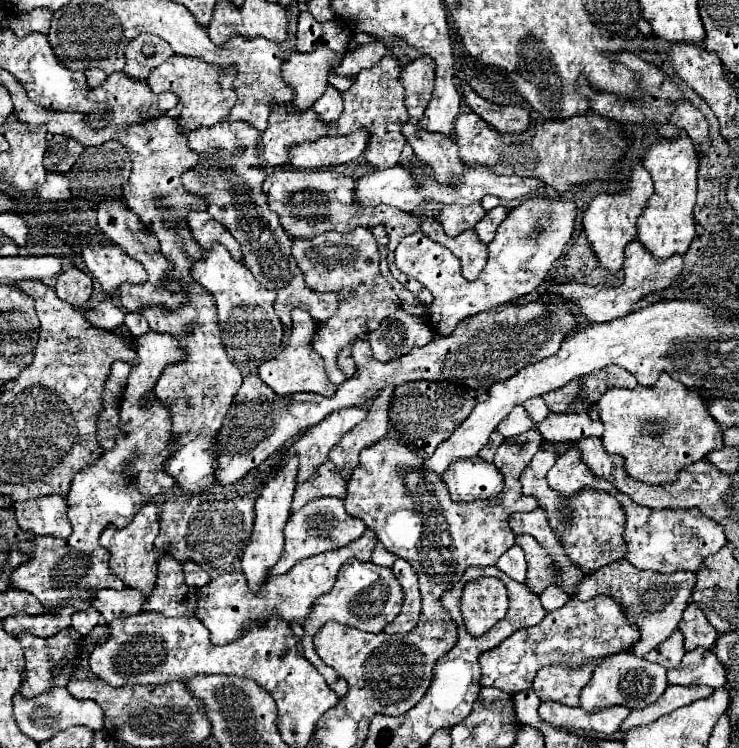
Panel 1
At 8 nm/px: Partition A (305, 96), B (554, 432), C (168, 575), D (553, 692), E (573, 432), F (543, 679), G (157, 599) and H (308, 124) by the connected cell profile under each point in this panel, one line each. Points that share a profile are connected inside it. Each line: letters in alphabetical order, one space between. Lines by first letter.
A
B E
C G
D F
H

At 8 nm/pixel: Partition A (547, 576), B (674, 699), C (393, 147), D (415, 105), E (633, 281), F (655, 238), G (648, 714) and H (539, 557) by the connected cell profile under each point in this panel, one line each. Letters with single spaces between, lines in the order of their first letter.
A H
B G
C
D
E
F

